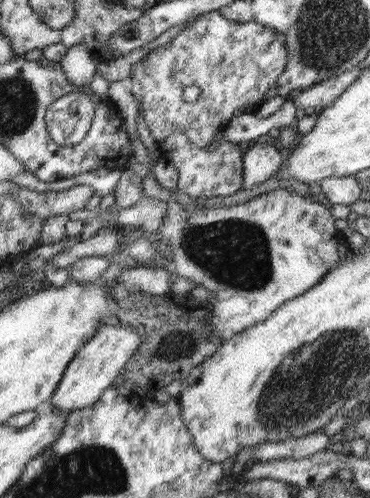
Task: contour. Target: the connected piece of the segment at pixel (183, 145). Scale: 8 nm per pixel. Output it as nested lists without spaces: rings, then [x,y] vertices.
[[[181,131],[160,141],[164,146],[163,157],[174,163],[178,169],[177,187],[179,192],[197,198],[212,198],[218,196],[231,196],[240,191],[241,171],[243,168],[243,155],[238,144],[224,140],[214,147],[214,151],[194,145],[188,136]]]

